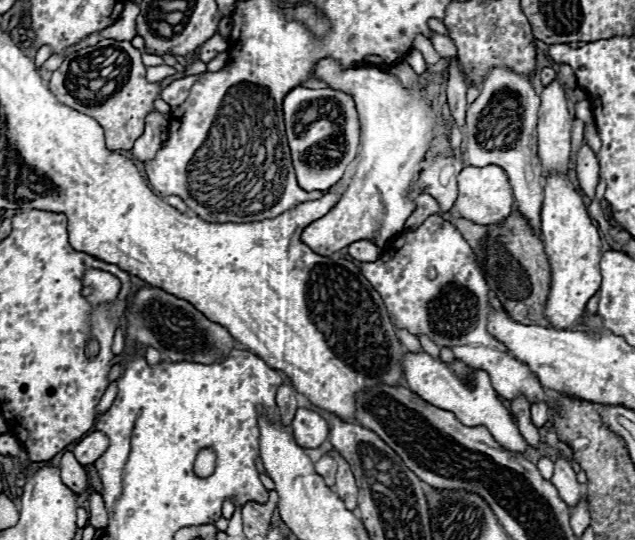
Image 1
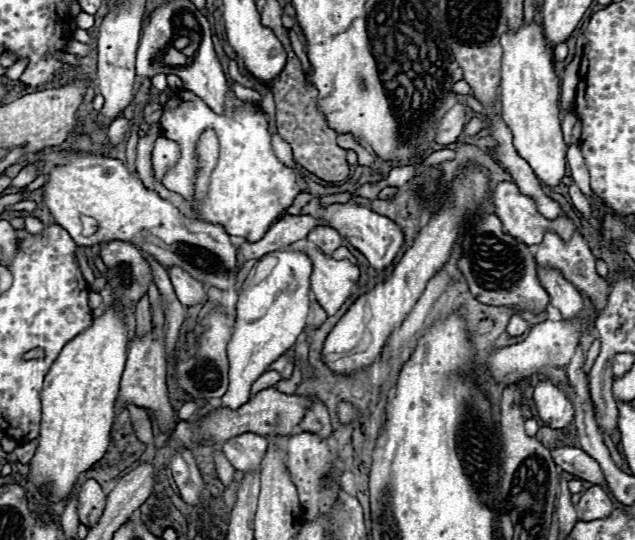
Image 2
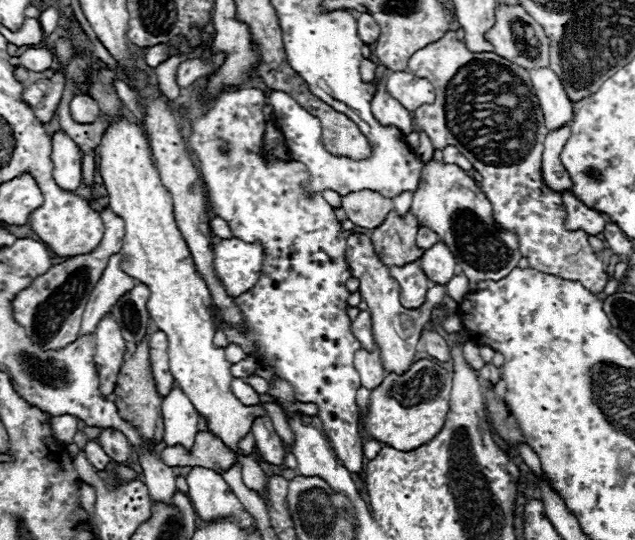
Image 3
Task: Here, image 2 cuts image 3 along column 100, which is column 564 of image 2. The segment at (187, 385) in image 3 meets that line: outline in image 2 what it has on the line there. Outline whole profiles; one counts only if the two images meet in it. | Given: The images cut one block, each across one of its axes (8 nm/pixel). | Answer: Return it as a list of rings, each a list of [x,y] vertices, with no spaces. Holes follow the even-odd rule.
[[[532,22],[530,26],[522,24],[514,34],[504,34],[500,38],[500,44],[502,44],[502,94],[500,94],[502,118],[514,134],[514,146],[518,154],[532,166],[532,170],[536,172],[536,176],[542,180],[544,186],[556,188],[562,184],[566,176],[568,144],[564,142],[562,126],[560,126],[560,106],[558,106],[560,82],[554,72],[552,54],[550,54],[550,48],[546,46],[542,26],[538,26],[536,22]]]

